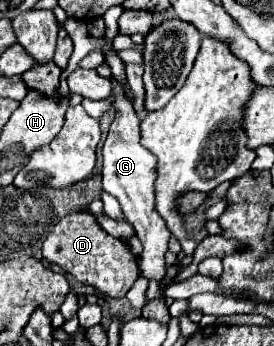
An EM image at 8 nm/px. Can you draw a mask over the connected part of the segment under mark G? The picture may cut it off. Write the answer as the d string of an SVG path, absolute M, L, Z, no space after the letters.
M110 77L114 83L114 101L112 105L116 107L116 119L110 125L108 137L102 147L102 183L104 191L110 193L112 197L118 199L126 221L136 229L136 237L142 241L144 251L140 253L140 275L150 279L162 281L166 275L166 265L164 265L164 253L168 249L168 239L170 239L170 229L166 229L166 221L158 217L158 211L154 209L154 165L156 157L142 147L140 143L140 117L132 109L132 101L126 97L126 85L118 81L116 77Z

